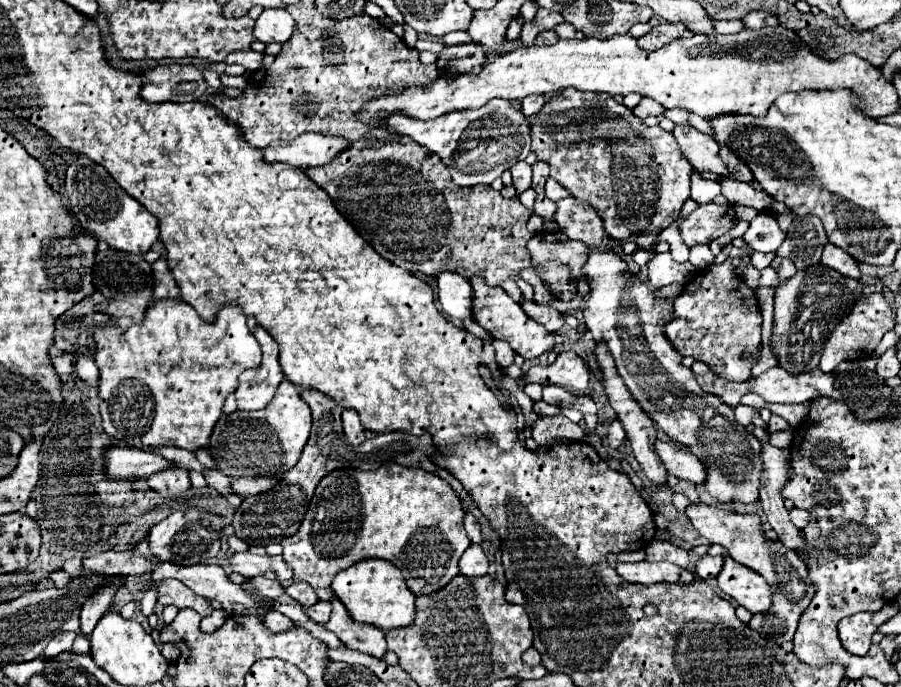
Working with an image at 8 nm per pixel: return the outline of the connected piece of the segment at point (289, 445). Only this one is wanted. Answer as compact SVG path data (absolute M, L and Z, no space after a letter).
M284 380L266 408L256 412L232 412L230 416L224 414L212 432L210 454L216 462L216 468L230 478L280 478L300 460L300 454L310 436L310 428L312 414L308 404L300 396L300 388Z

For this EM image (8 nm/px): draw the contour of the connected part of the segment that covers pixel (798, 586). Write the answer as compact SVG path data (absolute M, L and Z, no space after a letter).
M690 504L686 508L686 516L692 522L692 526L700 532L700 536L704 536L712 544L720 544L722 548L726 548L730 558L752 568L770 584L774 592L772 612L752 616L750 628L758 630L764 638L774 640L776 644L792 640L802 612L810 606L816 594L816 588L808 578L808 568L804 560L796 552L784 548L784 544L768 540L764 536L762 520L758 514L732 514L732 512L726 512L722 508L708 506L708 504Z

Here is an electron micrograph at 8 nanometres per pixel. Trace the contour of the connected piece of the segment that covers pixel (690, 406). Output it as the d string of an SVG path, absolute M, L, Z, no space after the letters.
M564 198L556 204L558 204L556 224L560 226L560 230L568 234L572 240L582 240L592 250L588 262L584 264L584 272L588 274L588 282L592 286L592 290L584 300L586 328L594 334L596 342L604 340L608 344L610 354L616 360L618 374L622 376L630 394L636 398L636 402L644 408L644 412L654 420L658 428L662 428L672 440L680 442L684 448L692 448L692 452L696 452L696 456L700 456L700 460L708 464L708 480L704 486L714 498L718 498L720 502L742 502L742 504L758 502L760 468L762 468L760 442L752 432L736 424L734 410L728 404L724 404L718 396L700 390L696 378L692 378L692 370L680 364L682 356L672 348L672 344L668 344L668 338L662 334L664 324L672 320L672 300L656 300L650 286L644 284L636 274L630 274L626 270L624 256L614 254L612 248L608 246L608 236L604 232L602 220L600 216L596 216L596 212L592 212L592 206L576 198Z

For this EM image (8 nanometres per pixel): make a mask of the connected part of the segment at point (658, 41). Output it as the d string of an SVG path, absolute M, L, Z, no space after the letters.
M662 22L662 24L654 26L646 36L638 38L638 46L652 52L652 50L660 50L662 46L670 44L676 38L690 38L690 36L694 36L694 32L686 24Z

